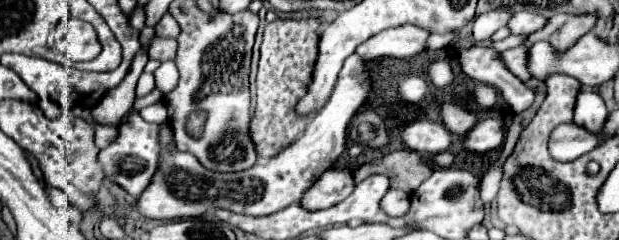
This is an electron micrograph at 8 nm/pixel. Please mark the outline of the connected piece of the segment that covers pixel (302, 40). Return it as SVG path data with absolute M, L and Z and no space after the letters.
M275 20L265 26L261 60L257 72L257 110L251 120L251 140L259 156L271 158L287 148L291 140L299 138L305 130L307 118L295 112L297 100L307 94L313 80L313 68L319 54L319 26L321 20Z

